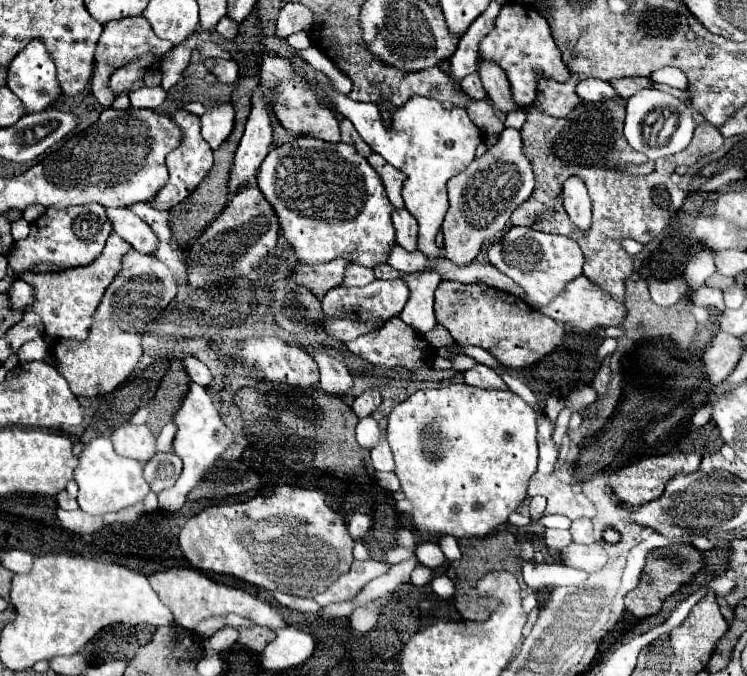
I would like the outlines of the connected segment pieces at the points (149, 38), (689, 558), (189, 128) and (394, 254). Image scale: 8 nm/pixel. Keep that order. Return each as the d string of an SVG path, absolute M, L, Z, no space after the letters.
M125 17L119 21L111 21L105 25L105 31L99 39L97 51L95 51L95 72L93 79L91 79L91 92L100 104L103 105L102 100L114 100L115 95L109 87L109 77L113 73L115 67L121 67L125 63L129 63L135 57L141 57L143 53L155 53L157 57L161 57L165 51L171 51L175 45L171 41L163 41L157 39L153 29L149 27L149 23L143 17Z
M673 543L661 549L653 549L645 561L639 585L625 595L625 609L629 613L633 613L637 619L649 617L659 613L663 601L675 593L683 583L691 581L691 577L703 567L703 559L701 559L701 551L697 551L693 545L687 543Z
M183 109L175 111L171 115L171 121L181 129L181 143L177 149L173 149L167 155L167 167L169 167L169 181L165 183L165 187L157 193L157 197L151 201L151 205L159 211L171 209L177 203L181 203L205 177L205 173L209 173L211 165L213 165L213 151L211 147L205 143L205 139L199 133L199 117L193 113L187 113Z
M395 245L391 249L387 263L401 273L421 273L421 271L429 269L429 265L433 261L421 251L405 251L401 245Z

